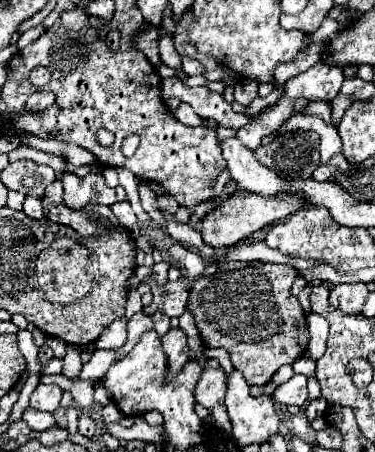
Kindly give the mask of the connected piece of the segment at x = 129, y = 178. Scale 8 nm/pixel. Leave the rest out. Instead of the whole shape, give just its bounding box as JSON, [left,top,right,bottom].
[115,168,151,224]

